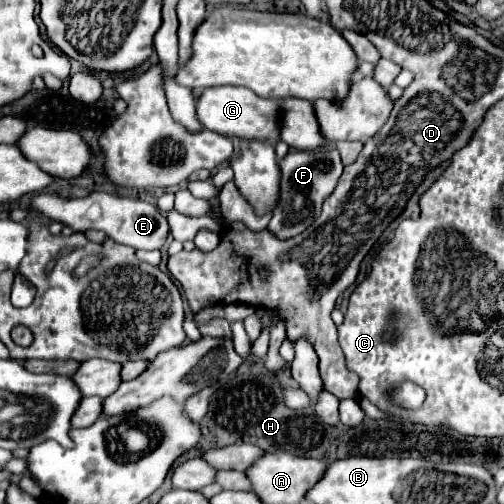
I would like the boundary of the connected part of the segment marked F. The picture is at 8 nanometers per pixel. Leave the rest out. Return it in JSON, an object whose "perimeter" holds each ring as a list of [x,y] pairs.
{"perimeter":[[[334,147],[326,149],[312,149],[312,151],[290,151],[280,163],[282,179],[280,179],[280,197],[274,207],[272,221],[268,223],[268,229],[276,237],[294,237],[310,227],[316,213],[322,209],[322,201],[328,197],[328,193],[334,191],[336,181],[342,175],[342,161],[340,153]]]}

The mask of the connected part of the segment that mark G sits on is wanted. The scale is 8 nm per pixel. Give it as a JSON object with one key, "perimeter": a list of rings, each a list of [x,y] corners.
{"perimeter":[[[208,87],[200,91],[200,97],[196,99],[196,117],[198,121],[220,135],[226,137],[240,137],[240,139],[268,139],[278,141],[278,129],[280,129],[280,109],[274,99],[264,99],[254,95],[250,89],[242,87]]]}

